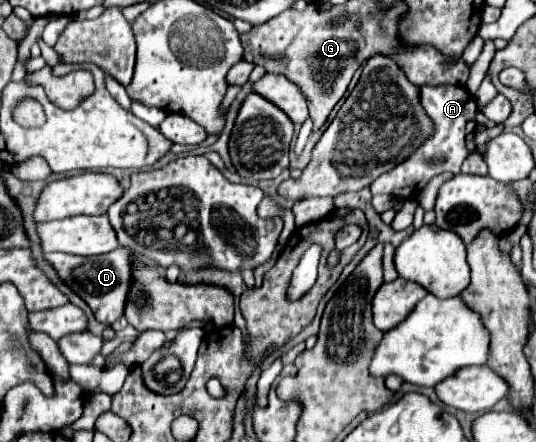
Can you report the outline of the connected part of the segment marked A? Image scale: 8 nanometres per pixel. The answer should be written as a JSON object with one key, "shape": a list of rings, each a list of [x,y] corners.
{"shape":[[[422,85],[422,107],[426,113],[432,117],[436,125],[436,133],[404,163],[394,167],[392,171],[380,175],[372,185],[372,195],[392,195],[396,199],[416,199],[418,193],[426,187],[426,183],[440,173],[452,173],[458,175],[464,159],[468,153],[476,149],[474,145],[474,111],[476,111],[476,101],[474,97],[458,85],[438,85],[438,87],[428,87]]]}

